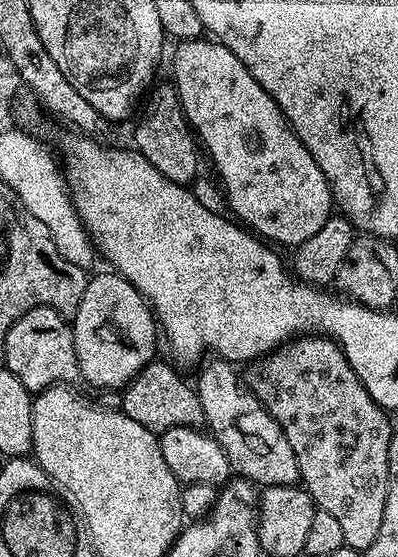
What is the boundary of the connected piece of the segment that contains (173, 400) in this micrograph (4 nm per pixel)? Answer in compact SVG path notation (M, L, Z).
M155 361L149 363L140 374L130 383L127 383L122 396L122 412L132 421L144 425L144 429L161 433L173 427L203 426L202 406L197 390L190 387L182 380L182 375L177 371L177 366L169 367L166 363Z

